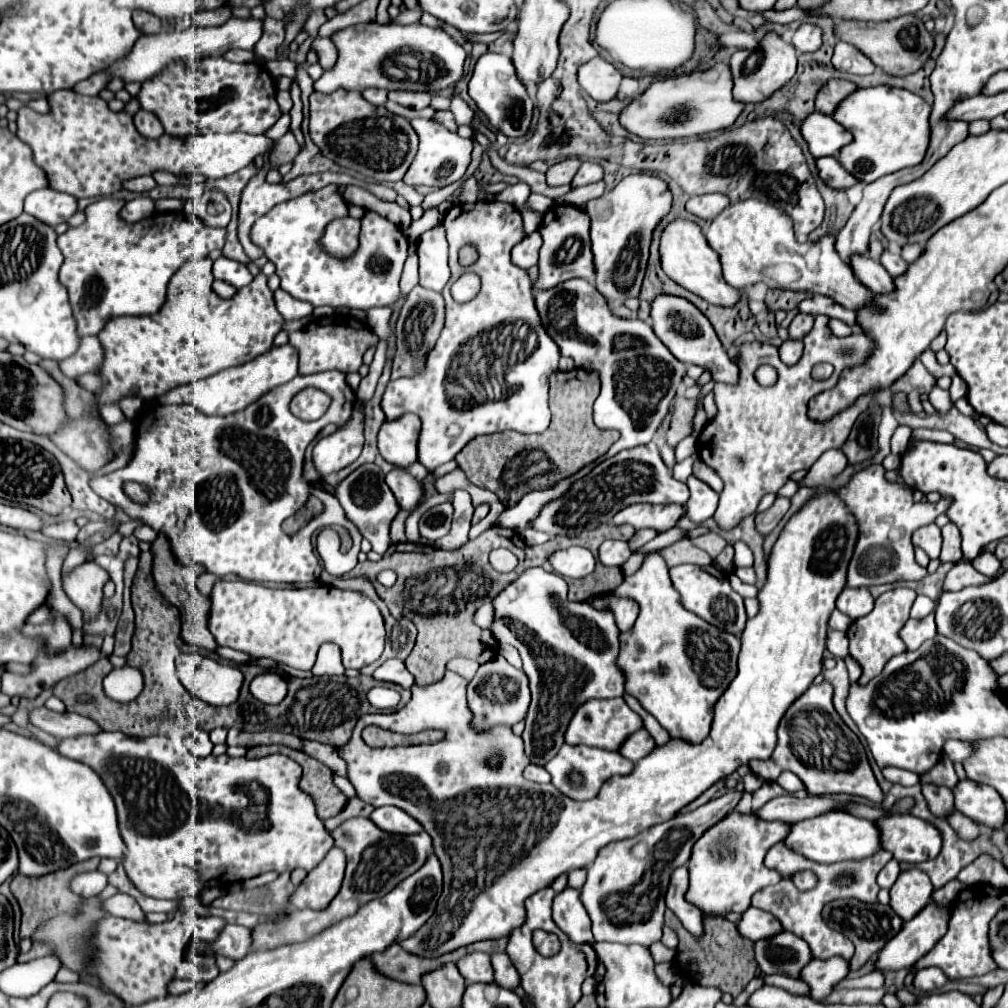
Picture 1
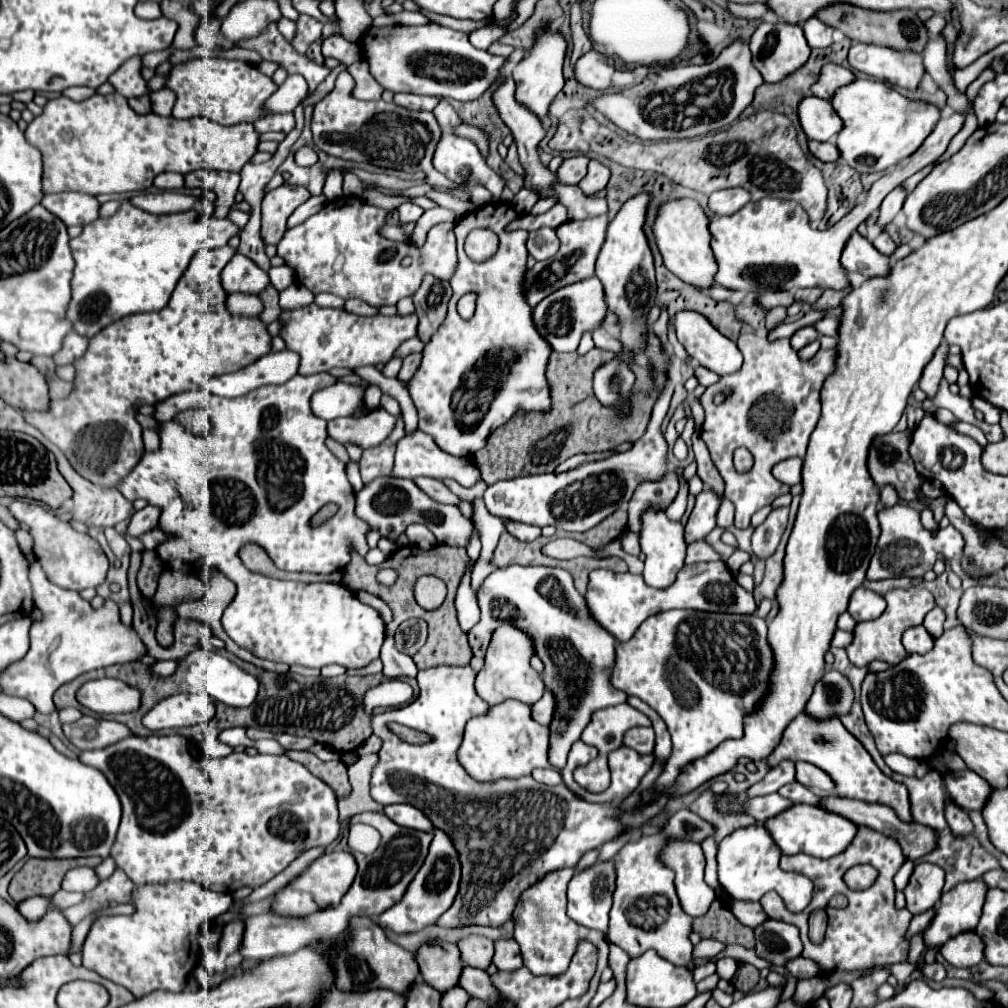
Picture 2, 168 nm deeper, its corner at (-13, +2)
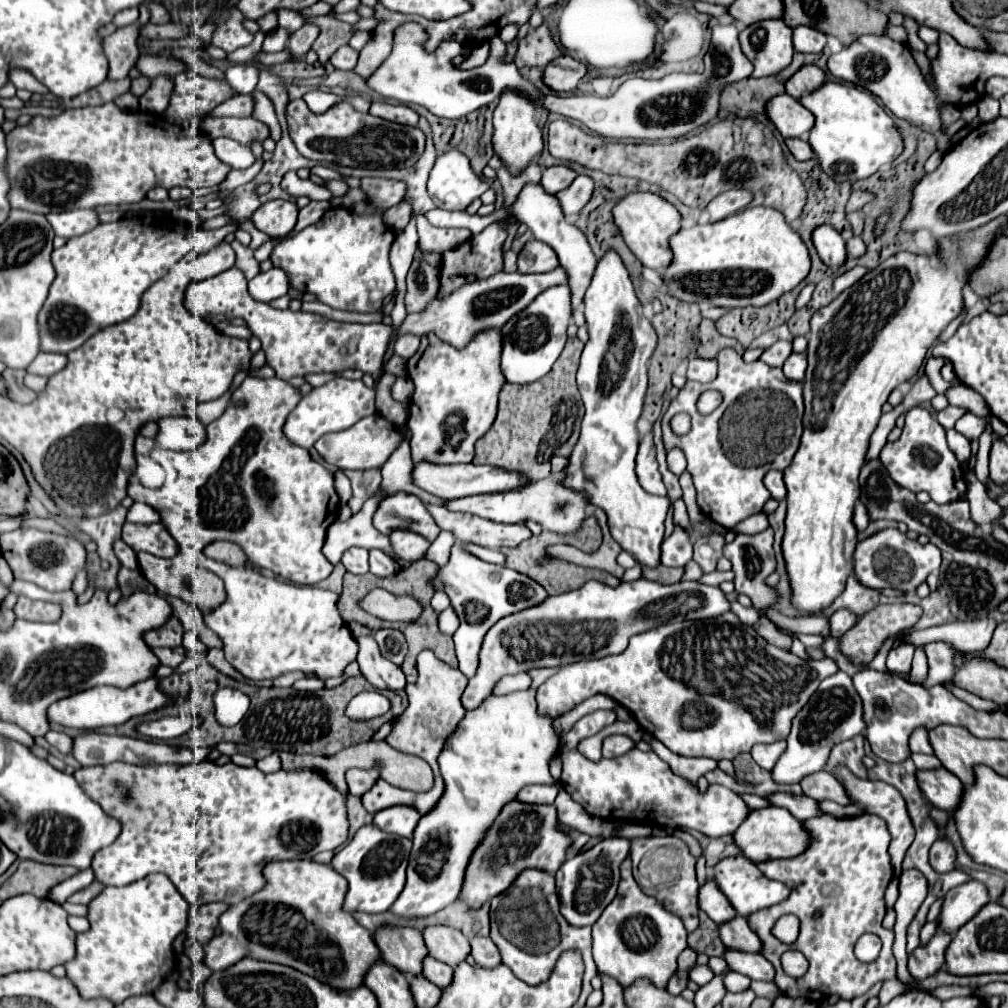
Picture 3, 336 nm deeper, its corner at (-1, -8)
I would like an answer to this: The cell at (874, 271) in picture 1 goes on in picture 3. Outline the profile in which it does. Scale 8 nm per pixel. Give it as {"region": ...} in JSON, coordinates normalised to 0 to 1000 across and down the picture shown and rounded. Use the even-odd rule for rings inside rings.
{"region":[[[813,224],[807,230],[807,242],[813,250],[813,256],[822,266],[832,266],[840,260],[840,248],[838,238],[834,232],[824,224]]]}

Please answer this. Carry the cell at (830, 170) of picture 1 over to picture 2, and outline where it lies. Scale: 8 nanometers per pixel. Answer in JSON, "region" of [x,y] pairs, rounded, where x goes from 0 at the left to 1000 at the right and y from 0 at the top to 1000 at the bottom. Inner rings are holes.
{"region":[[[803,139],[803,151],[813,157],[814,161],[828,161],[832,157],[832,149],[828,147],[826,141],[809,141]]]}

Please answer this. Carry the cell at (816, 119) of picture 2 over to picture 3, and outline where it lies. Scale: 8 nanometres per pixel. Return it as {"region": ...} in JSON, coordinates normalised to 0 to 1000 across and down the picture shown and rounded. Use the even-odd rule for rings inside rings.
{"region":[[[783,93],[765,97],[761,103],[761,113],[777,137],[801,137],[809,115]]]}

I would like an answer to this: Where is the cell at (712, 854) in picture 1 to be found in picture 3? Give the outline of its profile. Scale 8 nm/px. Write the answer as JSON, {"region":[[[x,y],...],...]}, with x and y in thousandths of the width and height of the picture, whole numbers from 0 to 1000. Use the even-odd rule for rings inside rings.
{"region":[[[737,847],[725,849],[725,851],[717,851],[717,855],[711,855],[705,861],[705,869],[709,871],[709,877],[713,879],[713,883],[717,883],[717,887],[721,889],[721,893],[725,895],[725,899],[731,903],[731,907],[735,909],[743,909],[755,901],[763,901],[769,899],[771,895],[777,895],[783,891],[783,881],[775,875],[763,873],[755,867],[755,863],[751,861],[751,857],[747,853],[743,853]]]}

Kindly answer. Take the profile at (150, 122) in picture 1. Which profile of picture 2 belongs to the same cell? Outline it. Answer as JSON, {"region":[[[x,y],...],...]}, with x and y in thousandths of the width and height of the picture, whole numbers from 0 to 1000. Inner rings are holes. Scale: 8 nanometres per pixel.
{"region":[[[160,87],[160,89],[156,89],[156,91],[150,91],[148,97],[150,97],[150,103],[152,103],[152,111],[154,111],[154,113],[158,113],[158,115],[168,115],[168,113],[170,113],[172,103],[174,103],[174,93],[172,93],[172,89]]]}

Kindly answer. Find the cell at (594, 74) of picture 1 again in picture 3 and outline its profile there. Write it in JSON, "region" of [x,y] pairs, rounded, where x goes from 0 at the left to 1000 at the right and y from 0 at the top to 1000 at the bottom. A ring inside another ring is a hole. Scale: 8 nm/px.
{"region":[[[557,56],[549,60],[539,73],[539,81],[549,91],[570,91],[574,79],[582,73],[582,65],[566,56]]]}

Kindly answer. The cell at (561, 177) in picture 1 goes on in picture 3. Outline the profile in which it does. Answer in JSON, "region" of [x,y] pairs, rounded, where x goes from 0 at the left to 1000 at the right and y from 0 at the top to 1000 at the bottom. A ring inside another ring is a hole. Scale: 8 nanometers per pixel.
{"region":[[[547,165],[539,171],[539,177],[537,177],[537,185],[545,190],[545,192],[553,192],[557,190],[559,187],[563,187],[568,179],[570,179],[572,171],[563,167],[563,165]]]}

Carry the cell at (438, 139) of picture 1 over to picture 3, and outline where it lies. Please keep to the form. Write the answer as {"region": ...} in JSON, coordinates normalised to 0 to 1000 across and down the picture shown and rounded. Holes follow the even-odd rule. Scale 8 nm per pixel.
{"region":[[[445,149],[434,155],[424,187],[434,206],[461,208],[465,200],[485,188],[485,183],[467,169],[461,153],[455,149]]]}

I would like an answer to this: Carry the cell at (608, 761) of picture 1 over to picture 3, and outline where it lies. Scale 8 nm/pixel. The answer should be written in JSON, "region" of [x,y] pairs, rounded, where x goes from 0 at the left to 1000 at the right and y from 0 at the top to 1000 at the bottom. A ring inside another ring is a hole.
{"region":[[[628,742],[618,750],[586,756],[572,744],[566,744],[557,746],[557,754],[557,776],[561,786],[580,798],[586,810],[598,813],[686,821],[709,831],[727,827],[743,808],[743,800],[735,794],[735,790],[719,780],[703,780],[699,788],[693,788],[691,780],[686,780],[682,774],[670,770],[662,756],[658,756],[650,746],[636,746],[634,742]]]}

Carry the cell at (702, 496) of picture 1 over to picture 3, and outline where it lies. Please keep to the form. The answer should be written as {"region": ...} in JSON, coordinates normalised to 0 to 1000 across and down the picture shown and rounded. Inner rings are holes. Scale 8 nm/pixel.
{"region":[[[670,522],[668,530],[660,534],[656,548],[658,562],[680,562],[688,554],[688,532],[680,524]]]}

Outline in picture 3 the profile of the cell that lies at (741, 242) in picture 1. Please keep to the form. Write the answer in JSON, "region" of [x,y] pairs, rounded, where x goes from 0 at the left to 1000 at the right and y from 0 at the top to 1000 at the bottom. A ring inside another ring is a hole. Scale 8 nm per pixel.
{"region":[[[761,204],[739,206],[737,210],[707,222],[691,222],[686,226],[678,226],[666,236],[666,248],[670,258],[658,270],[664,292],[680,300],[693,300],[695,296],[703,296],[709,304],[717,304],[723,308],[739,304],[757,304],[761,300],[767,300],[769,296],[775,296],[791,282],[795,282],[805,268],[805,254],[799,240],[793,236],[791,230],[785,228],[773,208],[765,208]]]}

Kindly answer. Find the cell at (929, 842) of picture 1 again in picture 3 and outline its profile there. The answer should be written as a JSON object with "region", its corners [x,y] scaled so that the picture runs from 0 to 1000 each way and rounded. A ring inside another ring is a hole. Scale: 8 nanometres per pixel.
{"region":[[[767,788],[767,790],[763,790],[763,796],[767,800],[781,802],[793,813],[803,813],[803,812],[809,812],[809,810],[816,810],[816,806],[813,804],[813,796],[803,792],[803,790],[799,790],[799,788],[795,788],[795,790]]]}

